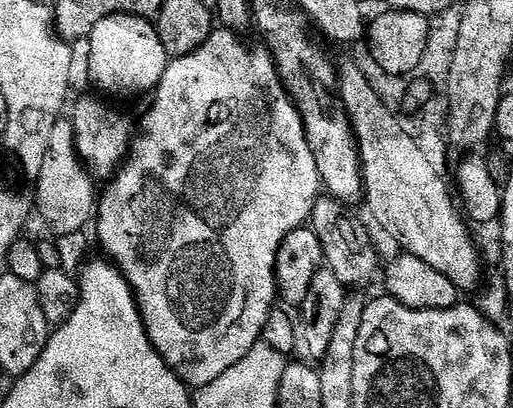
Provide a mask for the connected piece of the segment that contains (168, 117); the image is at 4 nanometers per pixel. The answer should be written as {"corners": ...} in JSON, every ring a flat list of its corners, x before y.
{"corners":[[217,26,207,42,203,42,203,46,186,56,170,59,163,78,152,93,153,105,146,110,141,124,139,120,129,155,106,183,110,184,106,186,105,192,103,188,95,209,97,240,106,252,102,253,124,274,129,289,137,299,137,308,141,311,141,321,145,323,149,341,169,364,173,373,193,390,215,382,219,374,224,374,226,370,231,370,231,366,243,362,243,358,247,358,250,350,262,339,268,316,275,309,275,301,279,296,275,274,279,246,283,238,291,234,291,230,302,227,308,221,318,196,323,192,321,175,315,166,315,154,311,154,311,146,307,142,301,111,285,89,273,55,264,46,252,48,241,40,243,39,238,33]]}

